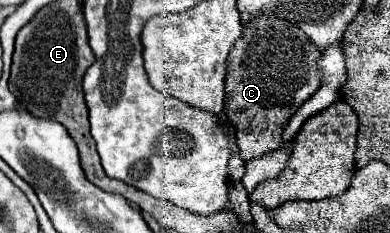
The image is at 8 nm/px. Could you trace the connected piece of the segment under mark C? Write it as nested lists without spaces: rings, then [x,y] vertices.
[[[255,17],[249,25],[243,27],[243,35],[235,41],[235,47],[227,59],[227,77],[225,77],[225,115],[235,125],[239,155],[247,163],[251,159],[263,157],[269,151],[275,151],[283,145],[281,133],[283,125],[277,119],[289,119],[319,87],[319,71],[317,71],[319,49],[297,29],[297,25],[289,25],[289,21],[281,21],[277,17]]]

